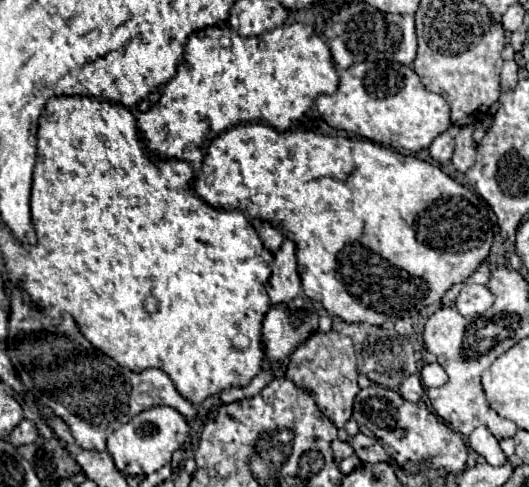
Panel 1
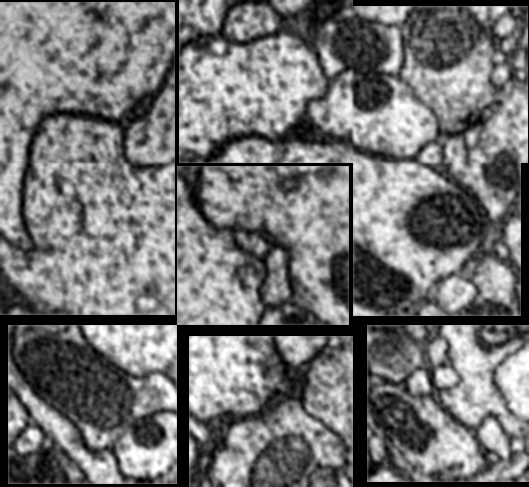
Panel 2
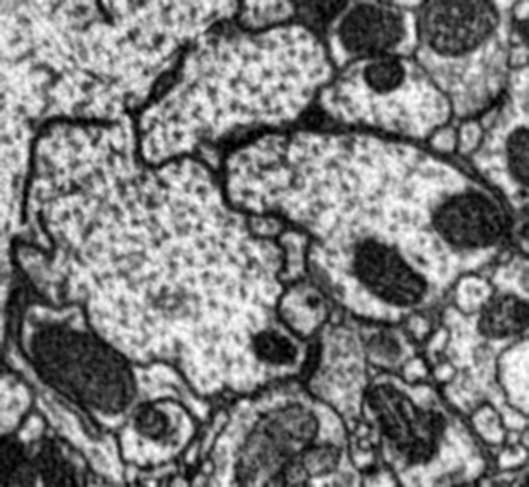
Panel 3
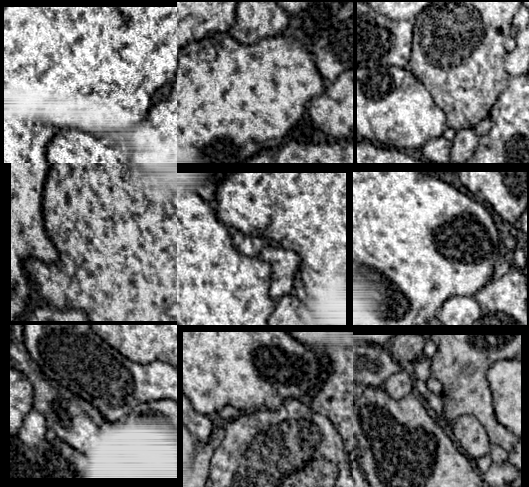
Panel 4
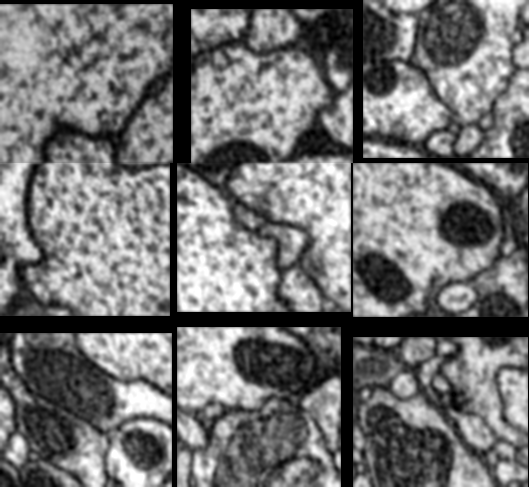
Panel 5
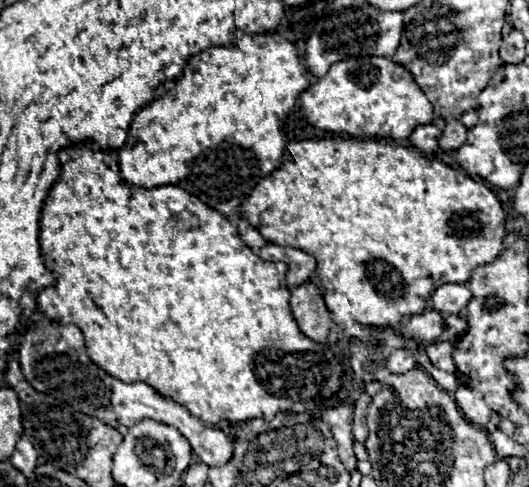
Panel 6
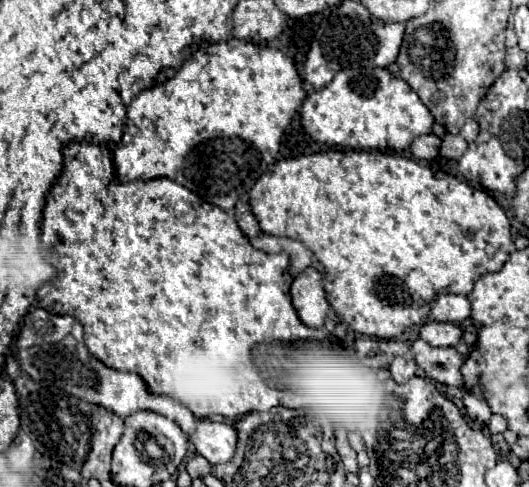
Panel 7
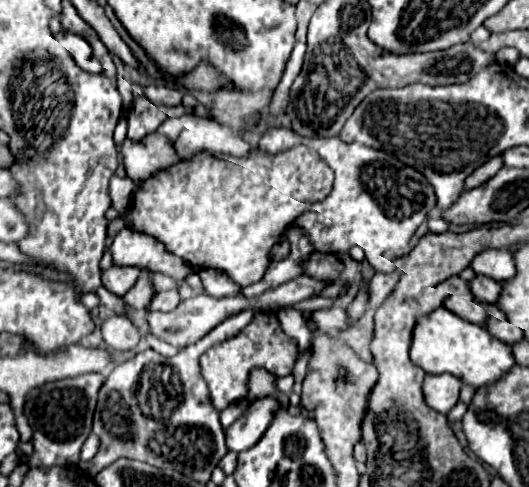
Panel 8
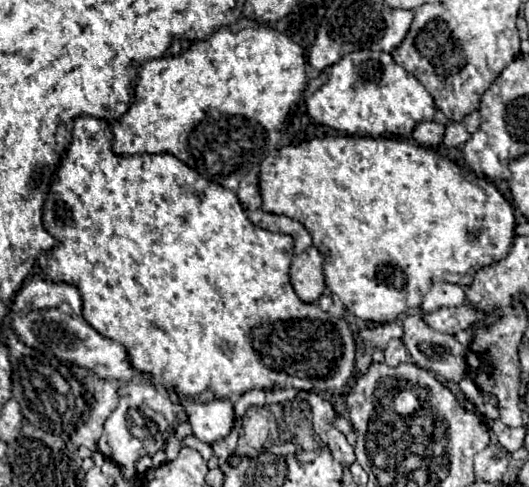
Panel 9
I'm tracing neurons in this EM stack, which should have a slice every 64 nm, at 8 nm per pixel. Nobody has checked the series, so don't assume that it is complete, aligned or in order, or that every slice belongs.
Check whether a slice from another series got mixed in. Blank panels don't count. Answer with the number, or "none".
8

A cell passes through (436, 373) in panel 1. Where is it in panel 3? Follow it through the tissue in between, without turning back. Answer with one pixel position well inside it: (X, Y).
(444, 372)

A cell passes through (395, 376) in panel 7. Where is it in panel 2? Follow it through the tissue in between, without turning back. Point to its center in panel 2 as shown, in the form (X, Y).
(420, 383)

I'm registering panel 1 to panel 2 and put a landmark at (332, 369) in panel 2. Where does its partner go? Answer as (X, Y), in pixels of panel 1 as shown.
(324, 353)

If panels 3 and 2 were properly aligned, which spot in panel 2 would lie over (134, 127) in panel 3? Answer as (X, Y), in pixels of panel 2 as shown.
(118, 145)

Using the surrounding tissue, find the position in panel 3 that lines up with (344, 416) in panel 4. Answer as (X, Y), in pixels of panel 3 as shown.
(345, 402)

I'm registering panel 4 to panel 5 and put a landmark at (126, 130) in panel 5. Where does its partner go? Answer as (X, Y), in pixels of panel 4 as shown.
(133, 134)

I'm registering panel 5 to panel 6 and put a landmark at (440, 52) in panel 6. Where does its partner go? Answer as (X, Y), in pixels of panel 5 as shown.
(453, 57)

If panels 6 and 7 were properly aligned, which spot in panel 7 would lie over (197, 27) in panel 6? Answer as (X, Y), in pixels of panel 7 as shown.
(194, 17)

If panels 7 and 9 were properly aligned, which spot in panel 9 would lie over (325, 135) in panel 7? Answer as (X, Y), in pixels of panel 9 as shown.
(331, 116)

